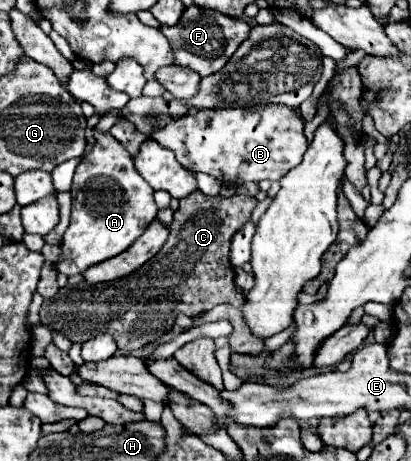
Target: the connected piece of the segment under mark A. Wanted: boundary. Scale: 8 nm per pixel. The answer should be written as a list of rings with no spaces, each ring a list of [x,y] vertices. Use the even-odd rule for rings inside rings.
[[[94,131],[94,147],[76,167],[70,195],[72,217],[62,239],[64,257],[56,263],[56,269],[68,277],[84,273],[88,267],[126,251],[158,213],[154,189],[138,175],[124,145],[102,131]]]

